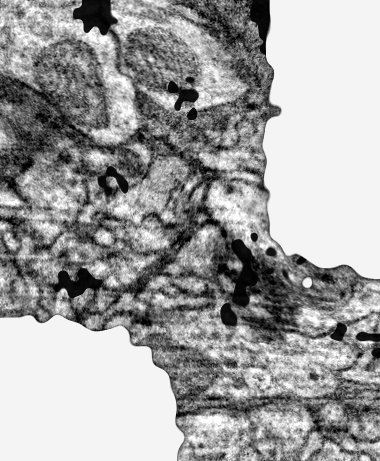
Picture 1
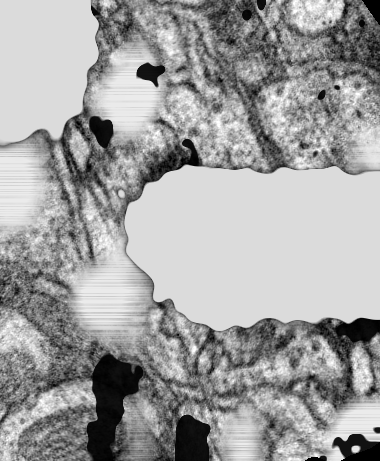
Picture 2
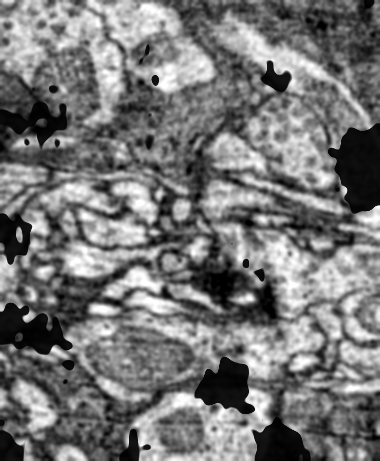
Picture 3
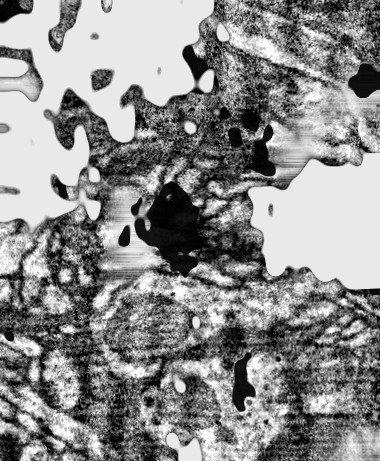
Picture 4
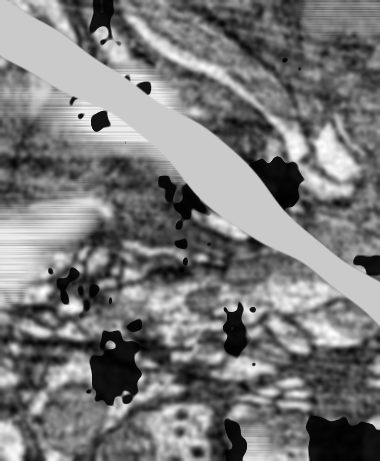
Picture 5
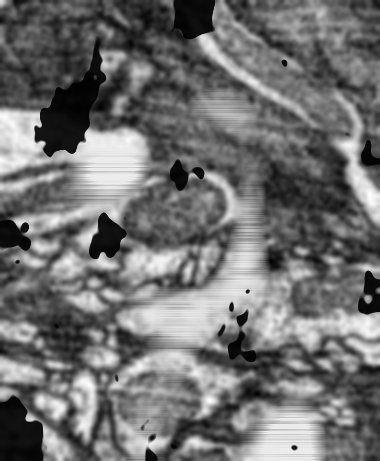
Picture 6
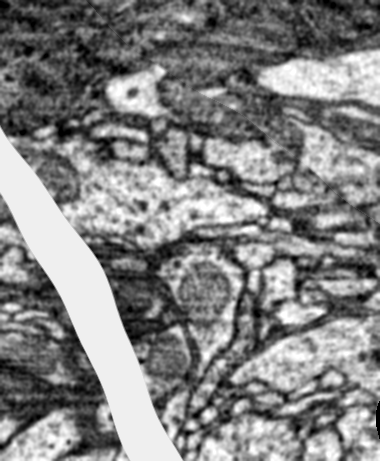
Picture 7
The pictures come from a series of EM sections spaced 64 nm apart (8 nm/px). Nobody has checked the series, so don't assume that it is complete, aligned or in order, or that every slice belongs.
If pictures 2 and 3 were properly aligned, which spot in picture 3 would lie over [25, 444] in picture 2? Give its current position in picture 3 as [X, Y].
[78, 54]

